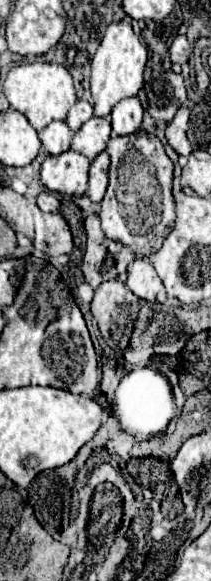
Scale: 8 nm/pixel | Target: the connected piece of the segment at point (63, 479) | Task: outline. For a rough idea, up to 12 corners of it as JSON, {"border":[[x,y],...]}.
{"border":[[101,425],[71,463],[43,471],[29,485],[29,503],[55,539],[69,525],[77,471],[95,447],[119,431]]}

